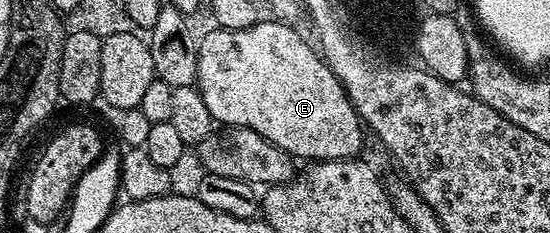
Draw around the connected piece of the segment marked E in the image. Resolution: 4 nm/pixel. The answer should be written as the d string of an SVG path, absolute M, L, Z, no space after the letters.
M260 20L257 24L253 24L249 28L241 28L240 30L221 30L211 28L204 38L198 39L198 60L197 60L197 89L201 97L205 100L205 108L209 108L212 119L216 123L223 126L244 126L245 128L253 128L253 132L257 132L261 136L265 136L265 140L269 140L277 148L281 148L285 153L294 156L296 159L311 158L315 162L332 162L333 160L341 160L342 158L355 158L358 150L363 146L363 134L365 135L365 126L360 119L359 113L355 110L355 106L351 103L350 96L345 92L345 88L339 83L339 77L327 67L326 61L321 57L320 51L315 50L298 34L294 29L294 25L278 20Z

